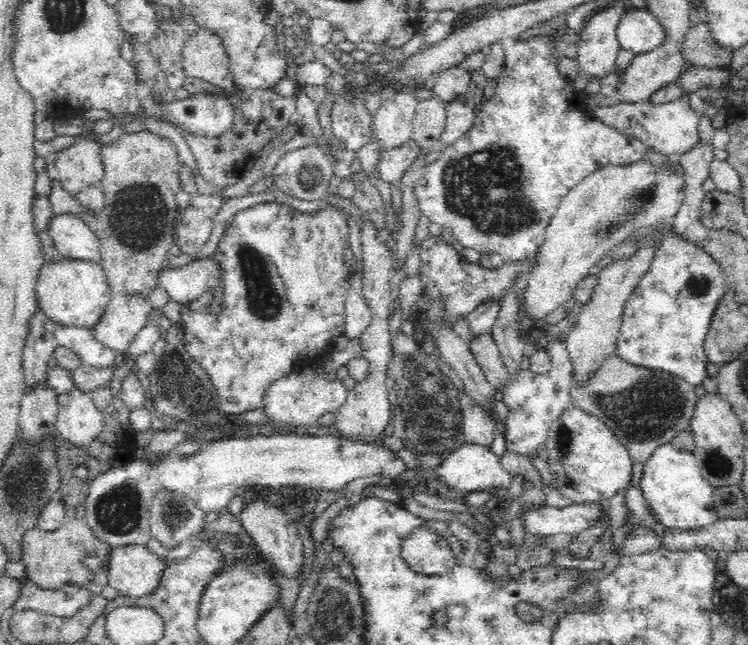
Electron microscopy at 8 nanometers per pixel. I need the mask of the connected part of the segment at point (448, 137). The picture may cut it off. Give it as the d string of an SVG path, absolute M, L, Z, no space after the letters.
M462 99L449 101L446 132L442 134L441 143L446 147L454 144L474 126L476 113Z

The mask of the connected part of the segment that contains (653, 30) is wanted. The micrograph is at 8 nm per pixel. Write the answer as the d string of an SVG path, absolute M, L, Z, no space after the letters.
M648 8L624 12L617 28L620 46L635 54L647 53L668 40L668 29Z

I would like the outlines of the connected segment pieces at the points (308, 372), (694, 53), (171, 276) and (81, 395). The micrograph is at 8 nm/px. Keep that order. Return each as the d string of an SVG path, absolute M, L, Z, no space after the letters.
M312 365L272 381L261 394L262 412L267 420L287 424L291 430L296 426L312 426L326 412L336 413L345 403L347 392L340 380L332 384L325 382L321 372Z
M704 22L691 24L686 29L681 40L681 55L694 67L723 67L732 60L732 52L712 38L708 23Z
M215 256L195 259L184 267L168 266L159 277L159 284L181 304L188 304L202 295L223 293L224 270Z
M74 385L57 396L56 430L76 445L88 444L103 429L104 411L94 403L90 393Z

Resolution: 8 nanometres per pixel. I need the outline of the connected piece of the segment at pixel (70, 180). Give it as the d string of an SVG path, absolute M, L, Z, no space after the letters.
M80 135L75 144L51 157L58 170L58 180L75 196L84 186L99 184L104 174L101 159L103 145L89 135Z

